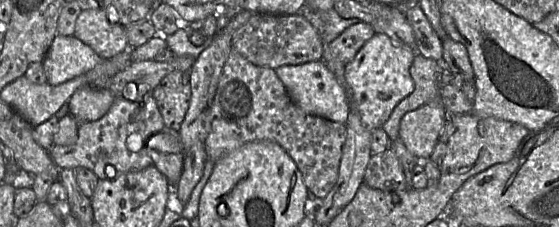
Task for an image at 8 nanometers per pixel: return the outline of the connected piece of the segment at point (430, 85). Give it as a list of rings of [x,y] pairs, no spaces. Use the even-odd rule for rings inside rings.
[[[416,54],[410,66],[410,75],[414,82],[413,92],[401,100],[382,129],[391,141],[399,138],[400,121],[405,113],[426,104],[440,104],[440,89],[437,81],[437,62]]]

